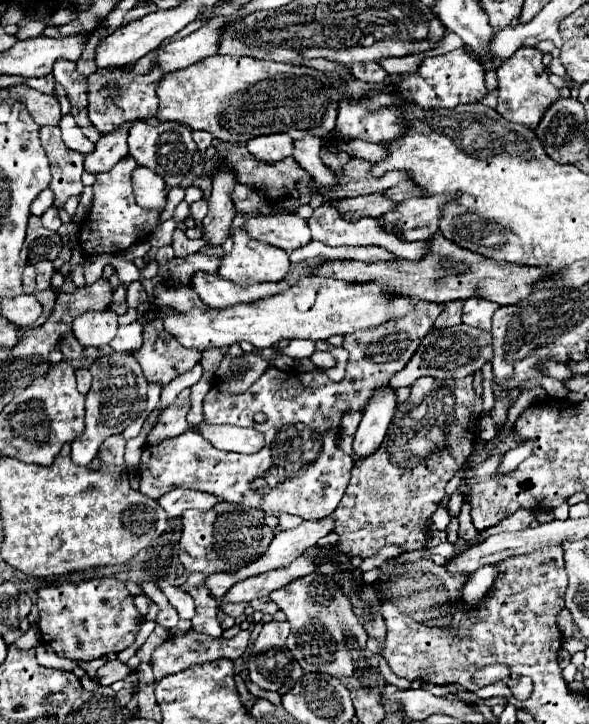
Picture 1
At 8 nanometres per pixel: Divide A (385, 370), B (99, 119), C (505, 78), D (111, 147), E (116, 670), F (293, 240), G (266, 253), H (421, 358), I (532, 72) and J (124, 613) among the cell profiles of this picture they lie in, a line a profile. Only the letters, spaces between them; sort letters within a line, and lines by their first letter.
A
B
C I
D
E
F
G
H
J

